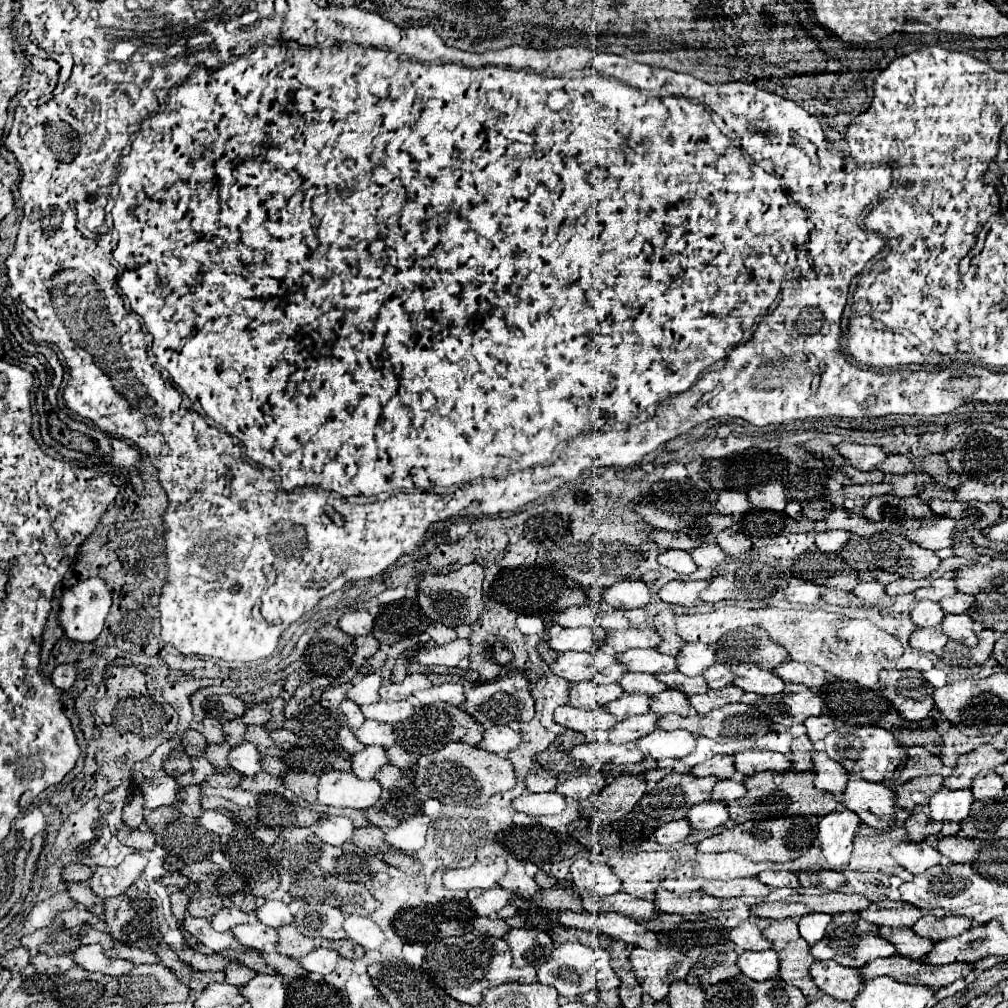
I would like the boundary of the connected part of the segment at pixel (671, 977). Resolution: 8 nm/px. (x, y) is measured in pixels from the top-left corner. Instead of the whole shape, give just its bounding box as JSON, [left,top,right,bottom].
[630,949,690,999]

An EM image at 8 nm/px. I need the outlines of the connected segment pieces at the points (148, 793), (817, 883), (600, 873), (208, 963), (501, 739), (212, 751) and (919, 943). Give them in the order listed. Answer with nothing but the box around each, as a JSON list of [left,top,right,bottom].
[[140,775,178,809],[798,871,846,891],[570,859,622,897],[178,949,228,971],[480,725,522,755],[204,743,230,769],[878,927,934,959]]

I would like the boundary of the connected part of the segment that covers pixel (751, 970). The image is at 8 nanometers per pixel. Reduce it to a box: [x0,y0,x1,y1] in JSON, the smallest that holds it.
[736,949,778,981]

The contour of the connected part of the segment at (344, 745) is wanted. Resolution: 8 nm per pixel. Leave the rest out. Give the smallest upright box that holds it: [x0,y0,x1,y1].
[282,695,364,775]

